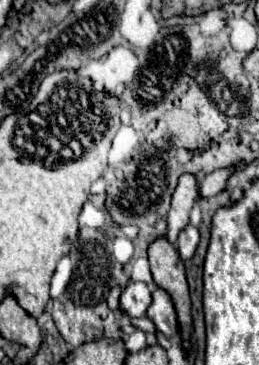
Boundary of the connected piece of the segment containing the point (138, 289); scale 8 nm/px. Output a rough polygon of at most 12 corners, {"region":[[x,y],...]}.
{"region":[[142,281],[130,283],[120,307],[130,317],[144,317],[152,303]]}

